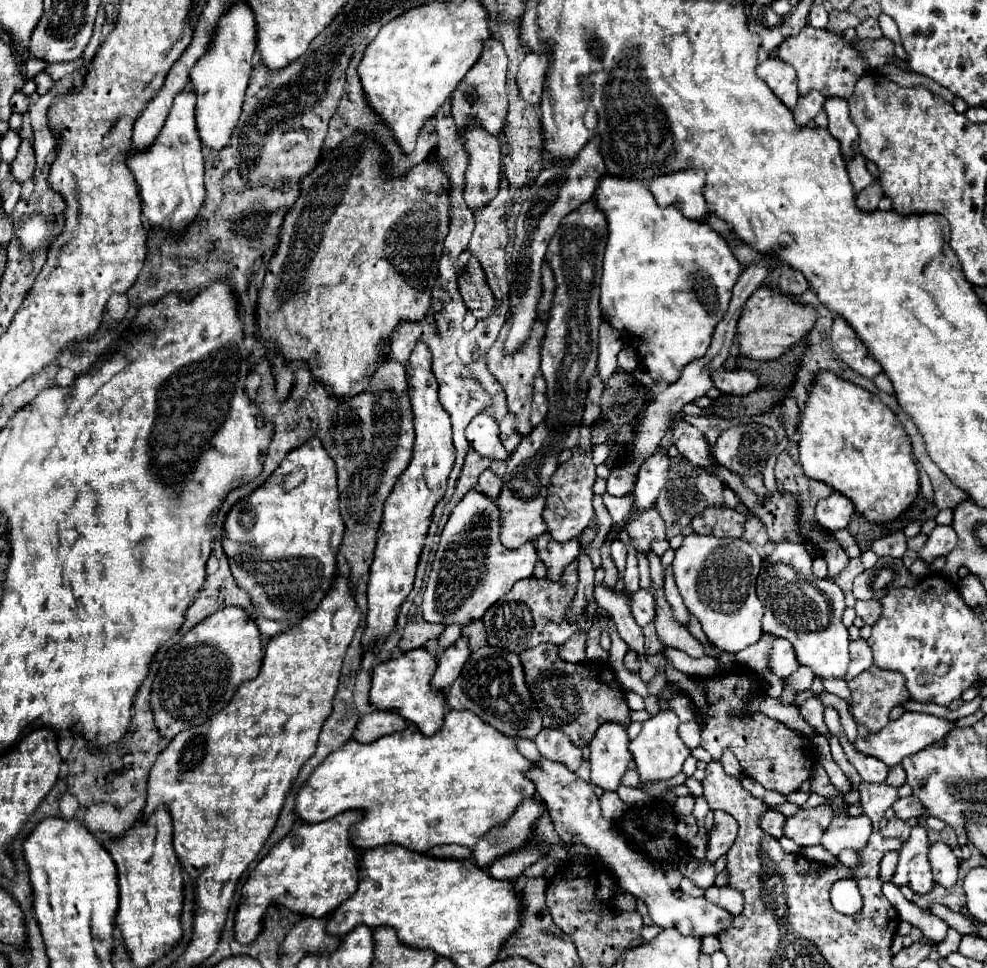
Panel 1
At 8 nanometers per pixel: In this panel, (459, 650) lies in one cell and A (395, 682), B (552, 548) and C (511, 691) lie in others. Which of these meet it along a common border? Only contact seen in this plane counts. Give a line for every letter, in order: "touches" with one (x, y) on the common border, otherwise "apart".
A: touches (432, 677)
B: apart
C: touches (459, 673)

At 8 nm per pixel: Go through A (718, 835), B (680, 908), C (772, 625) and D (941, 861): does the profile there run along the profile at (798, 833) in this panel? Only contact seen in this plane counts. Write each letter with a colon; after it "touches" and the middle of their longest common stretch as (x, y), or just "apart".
A: apart
B: apart
C: apart
D: apart

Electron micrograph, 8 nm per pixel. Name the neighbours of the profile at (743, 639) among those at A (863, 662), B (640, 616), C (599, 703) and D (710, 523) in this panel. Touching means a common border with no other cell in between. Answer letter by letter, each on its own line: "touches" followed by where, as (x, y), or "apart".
A: apart
B: apart
C: apart
D: touches (716, 537)

